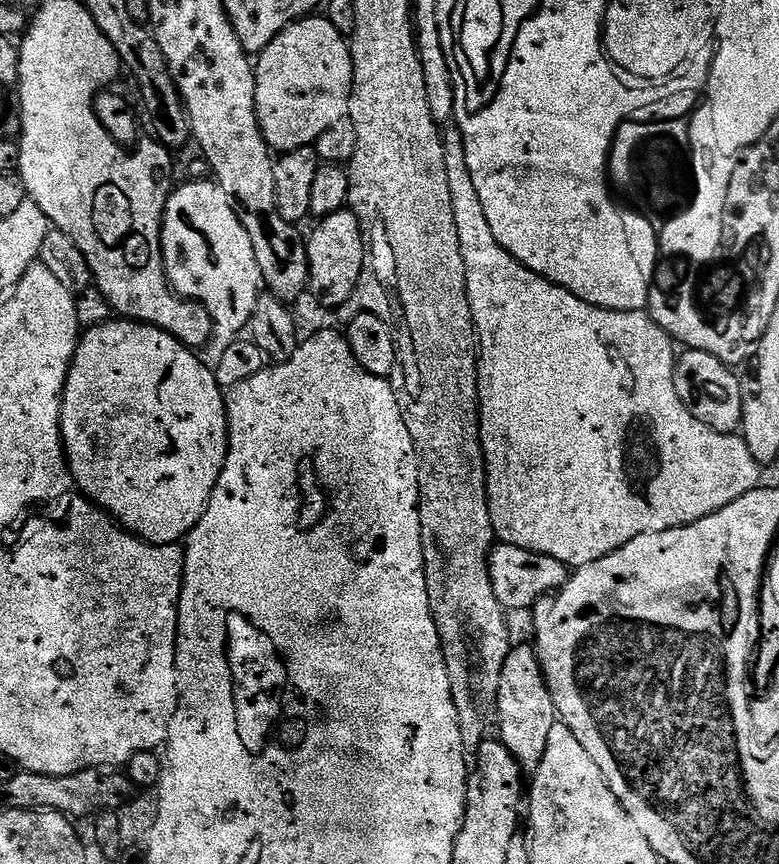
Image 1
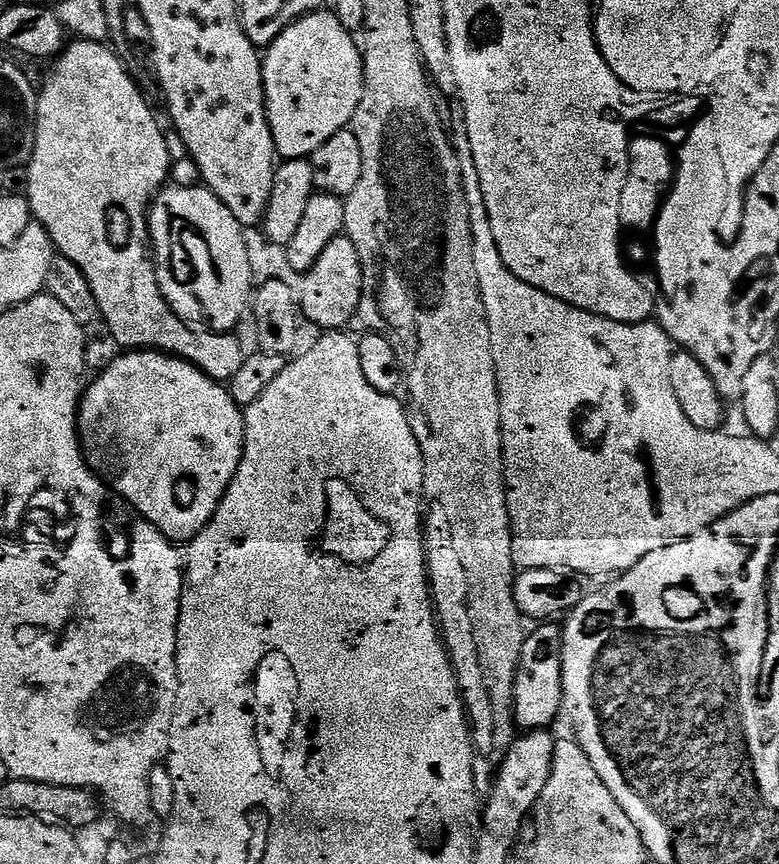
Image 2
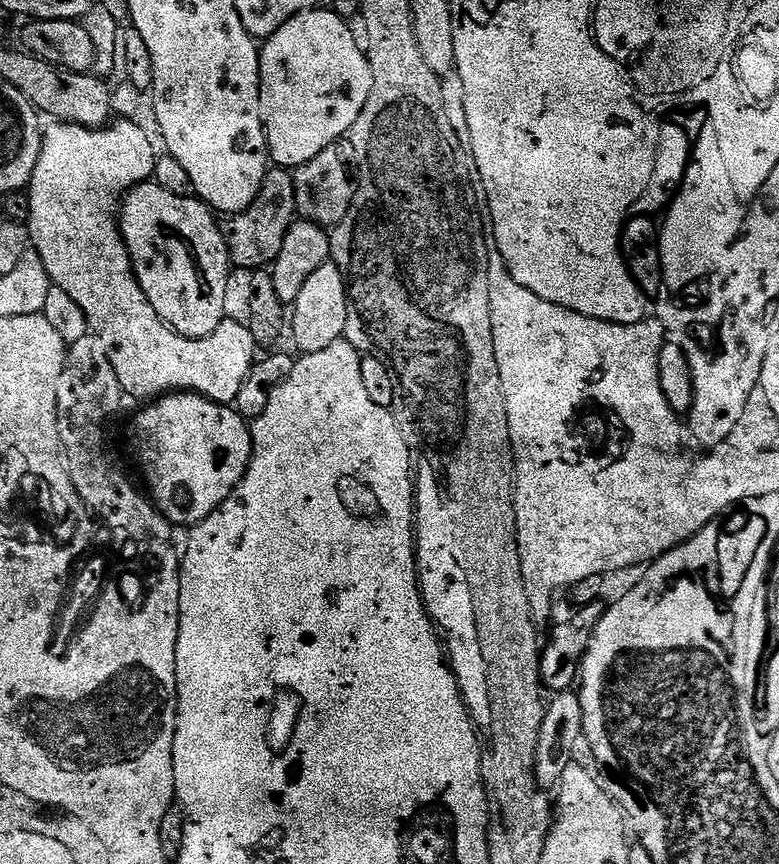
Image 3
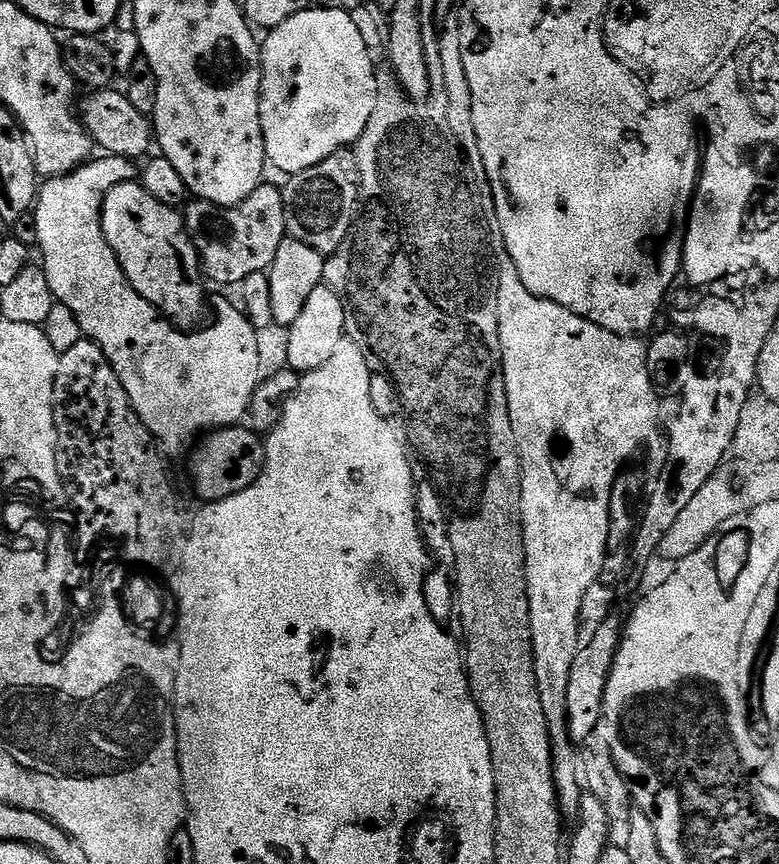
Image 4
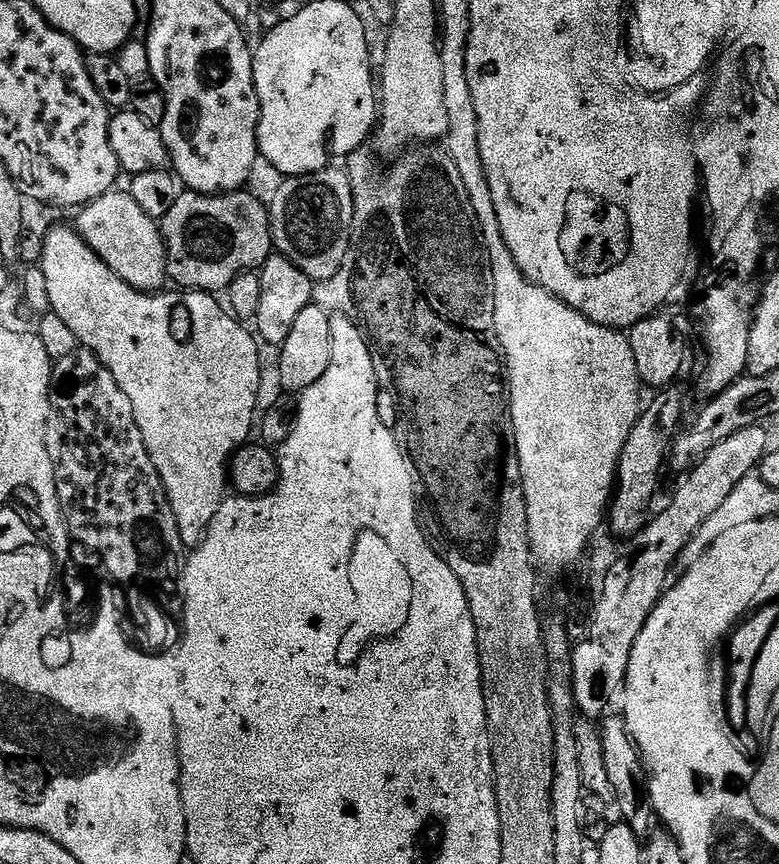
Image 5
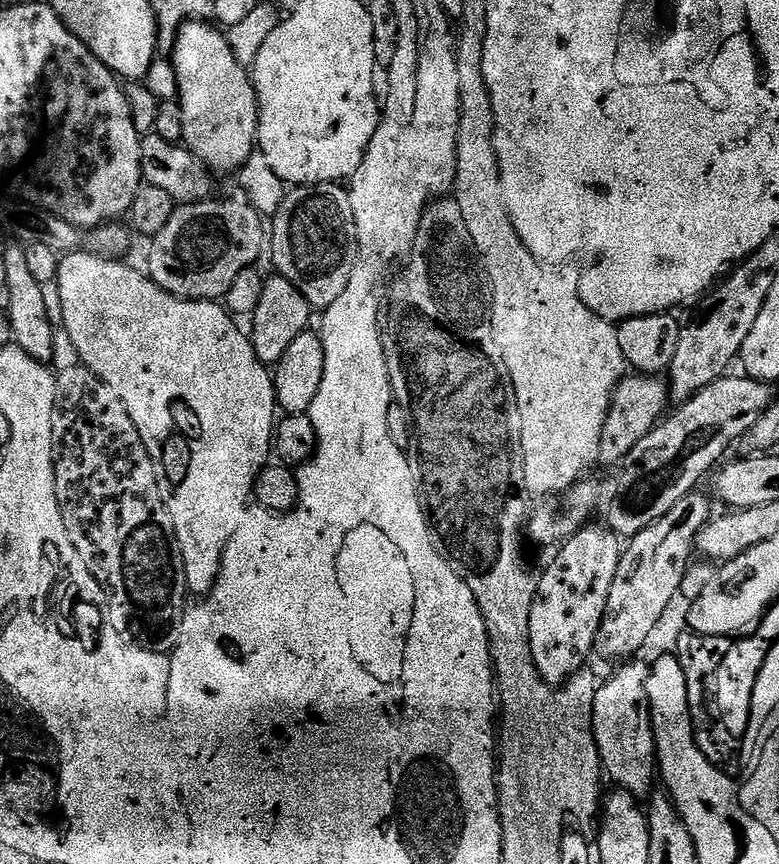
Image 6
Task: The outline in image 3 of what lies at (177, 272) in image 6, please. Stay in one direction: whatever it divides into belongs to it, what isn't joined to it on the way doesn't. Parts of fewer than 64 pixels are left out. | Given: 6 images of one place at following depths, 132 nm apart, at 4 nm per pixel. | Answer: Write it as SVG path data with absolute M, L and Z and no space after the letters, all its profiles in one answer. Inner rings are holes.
M269 167L262 190L244 212L237 212L223 221L224 241L231 263L247 270L264 270L276 263L282 242L297 219L296 190L293 173L286 168Z

